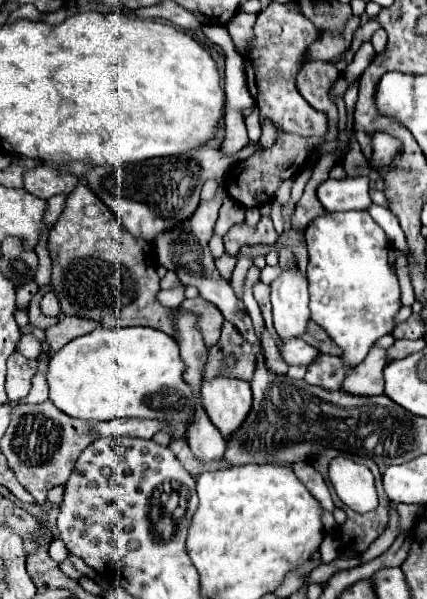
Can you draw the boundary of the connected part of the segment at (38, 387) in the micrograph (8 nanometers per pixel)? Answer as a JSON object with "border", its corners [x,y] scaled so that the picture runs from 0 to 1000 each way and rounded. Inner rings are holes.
{"border":[[[103,598],[89,599],[89,619],[75,633],[75,646],[59,671],[89,674],[112,666],[115,644],[105,628],[110,618],[112,604]]]}

